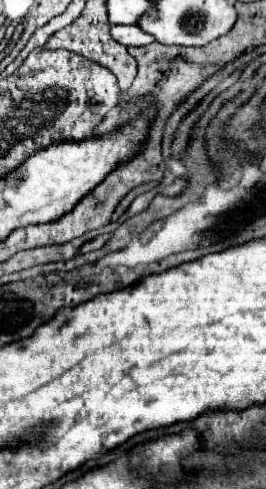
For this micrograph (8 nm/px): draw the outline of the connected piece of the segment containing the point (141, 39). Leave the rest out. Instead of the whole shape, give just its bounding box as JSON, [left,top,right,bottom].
[112,25,156,47]

